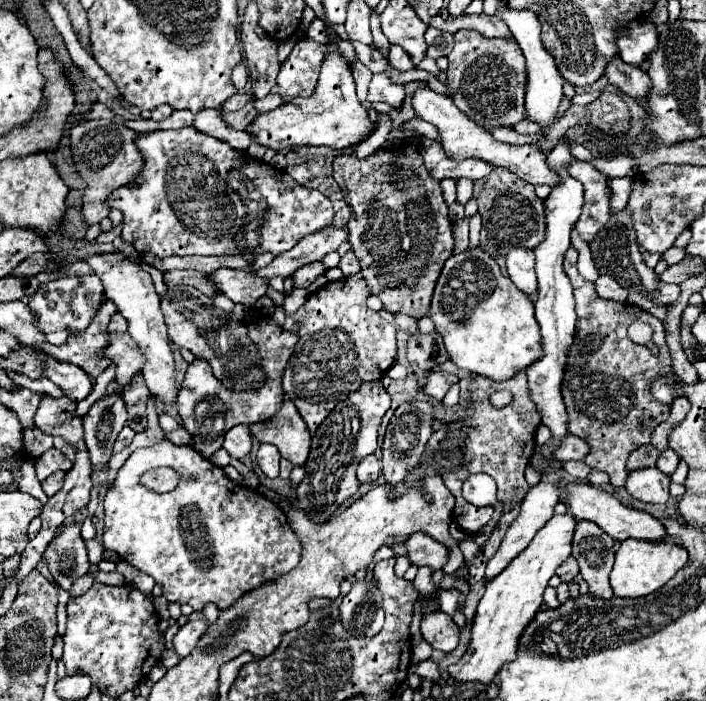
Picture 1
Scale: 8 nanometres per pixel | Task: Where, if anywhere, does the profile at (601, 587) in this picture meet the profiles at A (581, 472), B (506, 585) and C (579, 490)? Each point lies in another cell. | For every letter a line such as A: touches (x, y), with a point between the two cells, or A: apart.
A: apart
B: touches (572, 537)
C: touches (598, 526)

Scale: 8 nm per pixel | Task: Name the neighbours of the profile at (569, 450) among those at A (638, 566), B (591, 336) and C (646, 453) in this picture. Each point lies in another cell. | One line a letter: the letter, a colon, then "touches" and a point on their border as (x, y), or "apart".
A: apart
B: touches (582, 440)
C: apart

